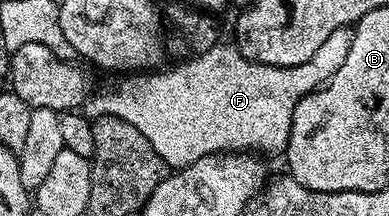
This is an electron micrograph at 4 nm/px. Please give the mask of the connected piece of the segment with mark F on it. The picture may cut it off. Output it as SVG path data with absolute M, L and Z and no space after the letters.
M344 26L327 40L323 40L319 52L311 56L309 62L298 66L268 66L244 58L236 45L218 44L210 50L198 53L191 62L185 62L174 70L165 70L162 74L149 72L144 76L135 76L131 82L125 82L118 90L109 90L94 97L94 115L110 114L119 120L127 120L127 124L135 124L143 136L159 152L159 156L170 168L180 168L195 164L195 160L203 160L208 154L224 154L226 152L256 152L284 155L291 136L291 116L295 112L295 104L303 100L303 96L312 94L314 90L325 85L335 72L339 72L343 60L347 60L347 52L351 52L353 30Z

